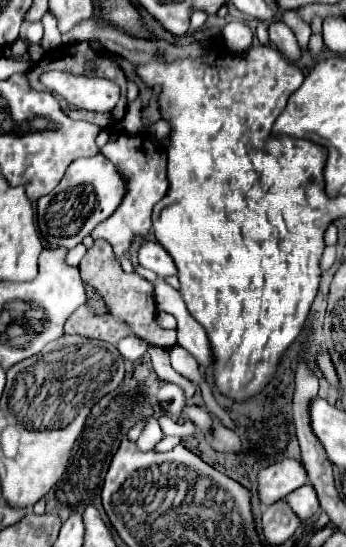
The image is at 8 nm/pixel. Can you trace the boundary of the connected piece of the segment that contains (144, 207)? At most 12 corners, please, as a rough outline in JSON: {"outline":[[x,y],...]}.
{"outline":[[113,133],[101,153],[129,183],[121,207],[91,235],[117,257],[151,231],[167,193],[167,147]]}

